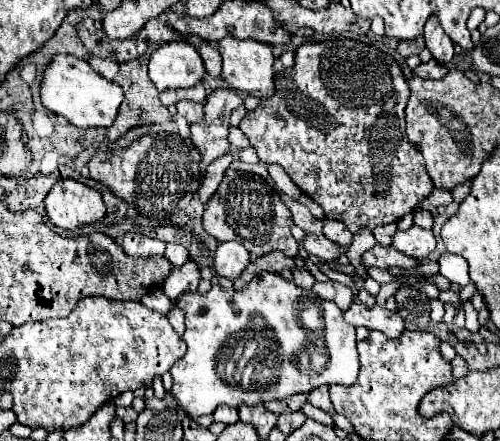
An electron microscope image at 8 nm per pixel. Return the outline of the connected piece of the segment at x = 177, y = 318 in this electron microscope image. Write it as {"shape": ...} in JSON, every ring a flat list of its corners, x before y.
{"shape":[[172,307,172,309,168,311,168,315,166,315,166,317,170,319,170,323,172,323,174,331,176,331,178,335,182,335,182,333,184,333,184,313,182,313,178,307]]}

